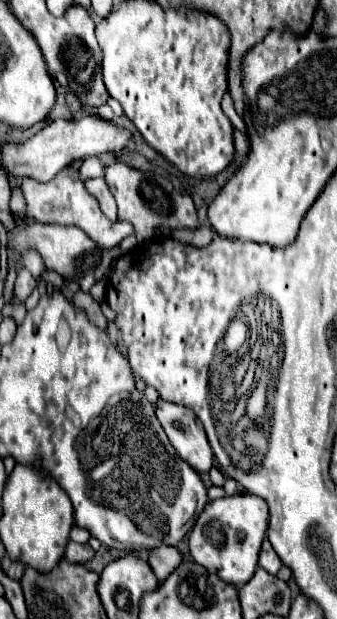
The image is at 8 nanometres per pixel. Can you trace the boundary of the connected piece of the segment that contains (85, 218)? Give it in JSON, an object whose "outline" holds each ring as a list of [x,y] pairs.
{"outline":[[[75,164],[63,168],[59,176],[55,176],[51,182],[37,182],[33,178],[23,178],[21,190],[27,200],[27,218],[41,222],[41,224],[59,224],[63,226],[77,226],[81,228],[91,240],[95,240],[99,246],[115,246],[119,244],[127,234],[133,234],[133,226],[117,220],[111,222],[103,216],[99,210],[99,204],[93,194],[87,192],[83,180],[79,178],[79,168]]]}

